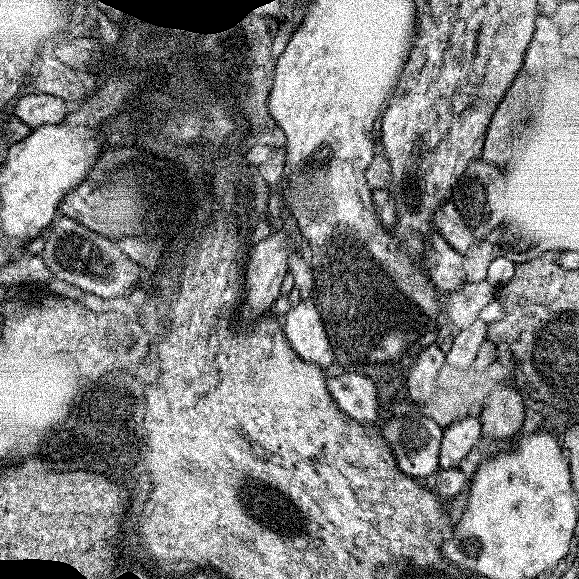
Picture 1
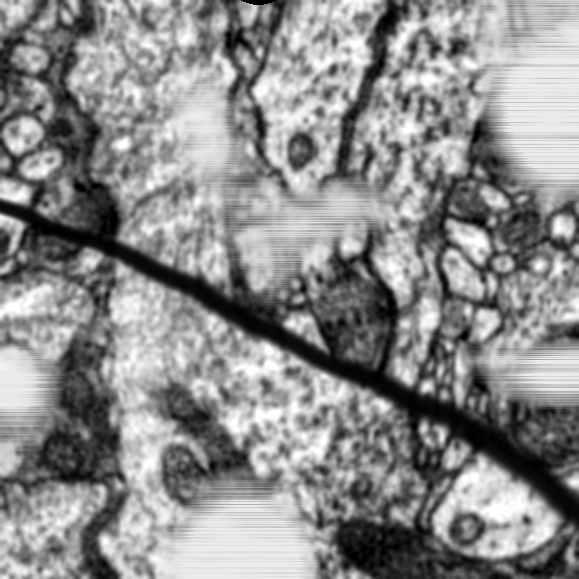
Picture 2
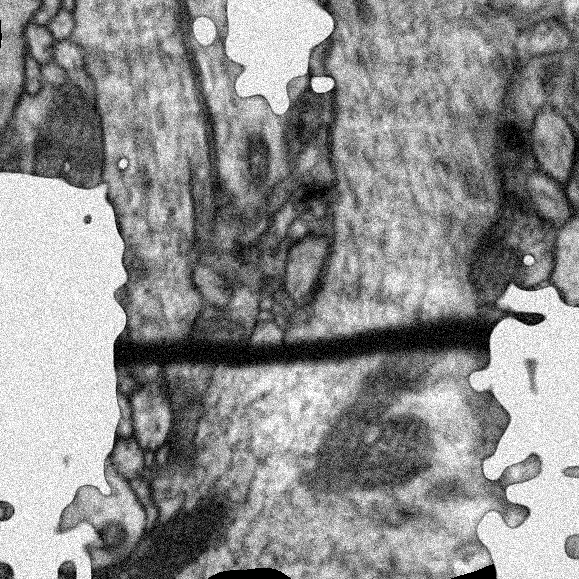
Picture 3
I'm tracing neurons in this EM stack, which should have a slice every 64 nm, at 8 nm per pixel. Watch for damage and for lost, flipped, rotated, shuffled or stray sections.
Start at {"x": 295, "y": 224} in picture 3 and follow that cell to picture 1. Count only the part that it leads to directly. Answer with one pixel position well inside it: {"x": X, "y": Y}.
{"x": 271, "y": 169}

